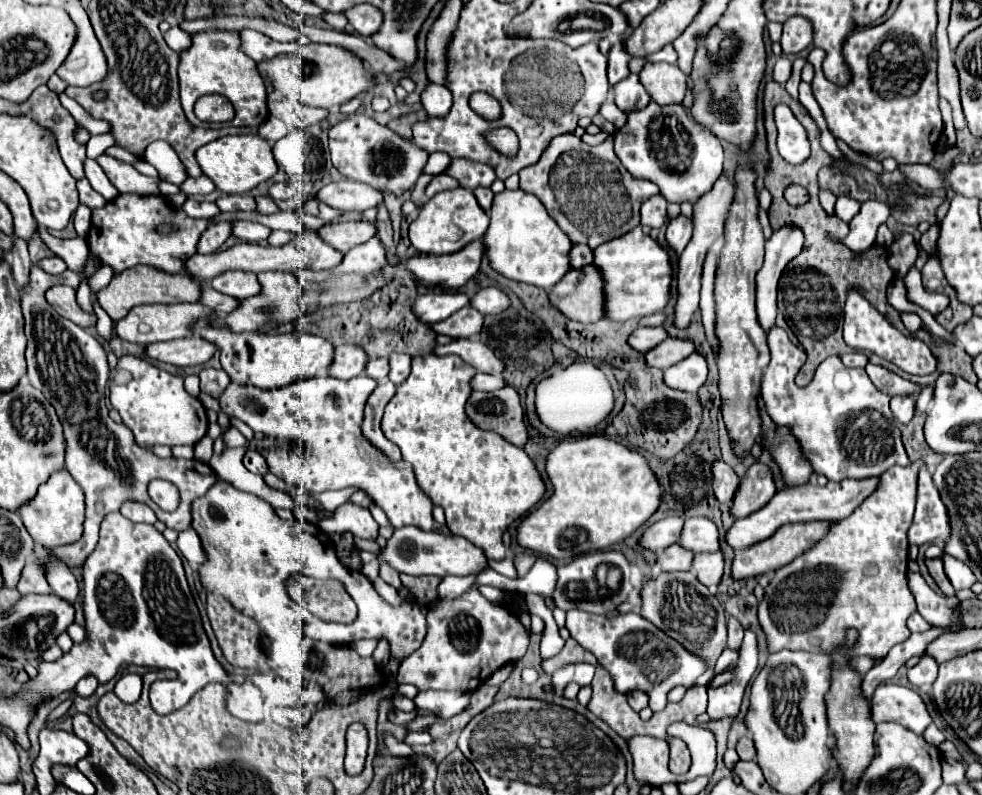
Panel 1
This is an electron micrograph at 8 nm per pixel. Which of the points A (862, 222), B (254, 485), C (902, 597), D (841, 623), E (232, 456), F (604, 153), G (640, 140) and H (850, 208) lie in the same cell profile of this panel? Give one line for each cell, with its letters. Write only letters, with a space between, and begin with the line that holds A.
A
B E
C D
F
G
H

